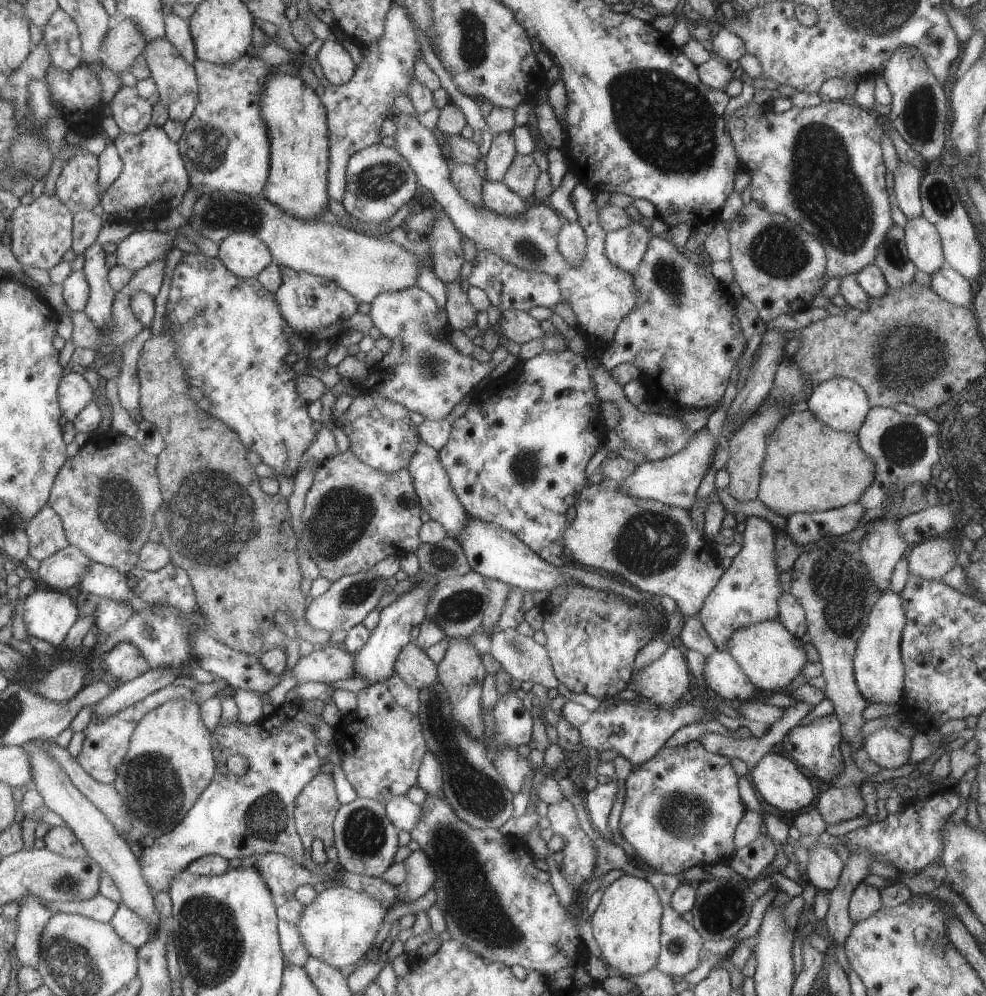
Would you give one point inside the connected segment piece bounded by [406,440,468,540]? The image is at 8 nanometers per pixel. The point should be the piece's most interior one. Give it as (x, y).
(430, 479)

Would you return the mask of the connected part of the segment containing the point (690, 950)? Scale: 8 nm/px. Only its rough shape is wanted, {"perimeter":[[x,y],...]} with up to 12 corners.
{"perimeter":[[663,908],[656,968],[686,975],[700,966],[703,936]]}

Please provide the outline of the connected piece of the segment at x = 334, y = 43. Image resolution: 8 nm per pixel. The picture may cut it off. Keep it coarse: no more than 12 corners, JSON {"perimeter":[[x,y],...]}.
{"perimeter":[[330,38],[317,62],[332,85],[346,84],[356,65],[340,41]]}

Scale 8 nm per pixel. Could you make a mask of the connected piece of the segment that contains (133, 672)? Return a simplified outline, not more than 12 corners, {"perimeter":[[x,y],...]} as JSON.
{"perimeter":[[122,641],[103,656],[118,682],[151,669],[131,642]]}

